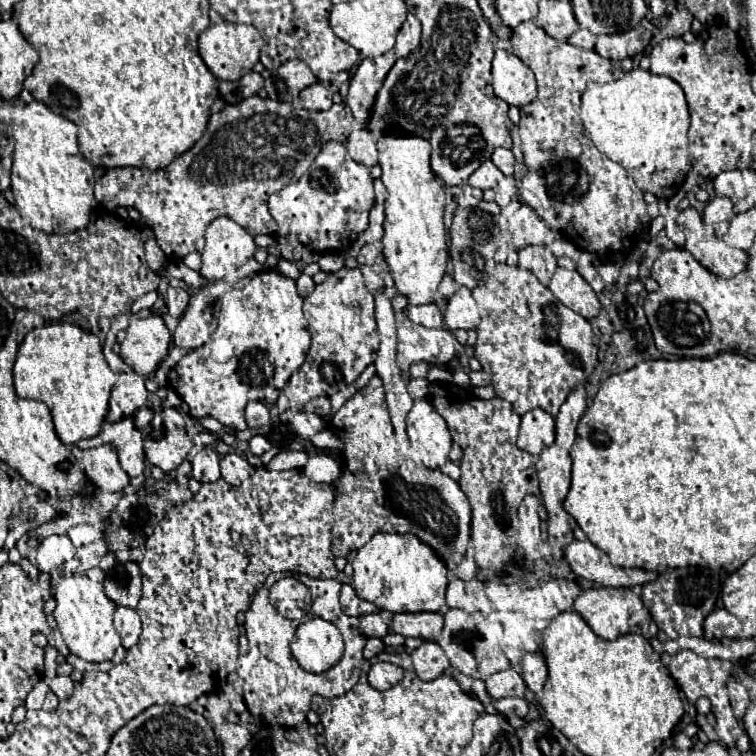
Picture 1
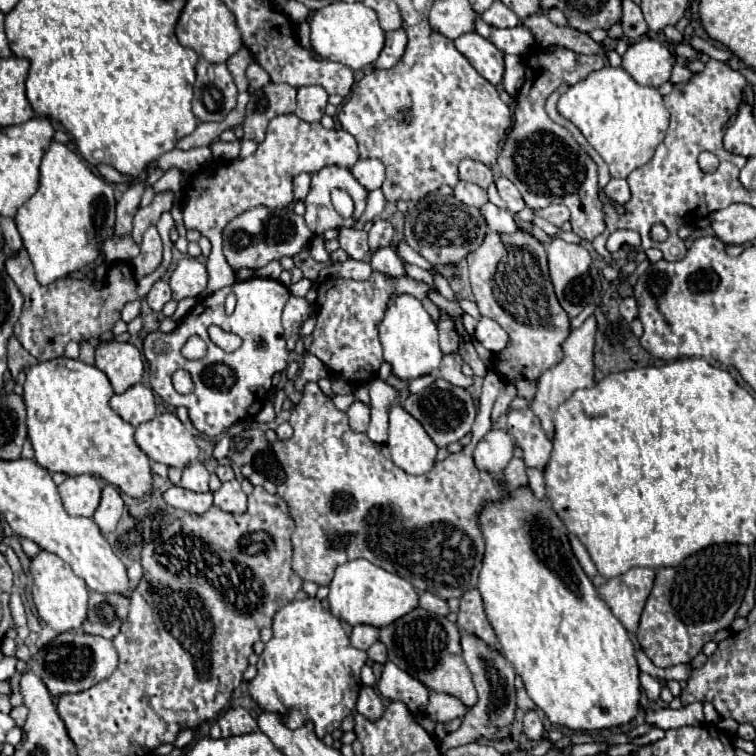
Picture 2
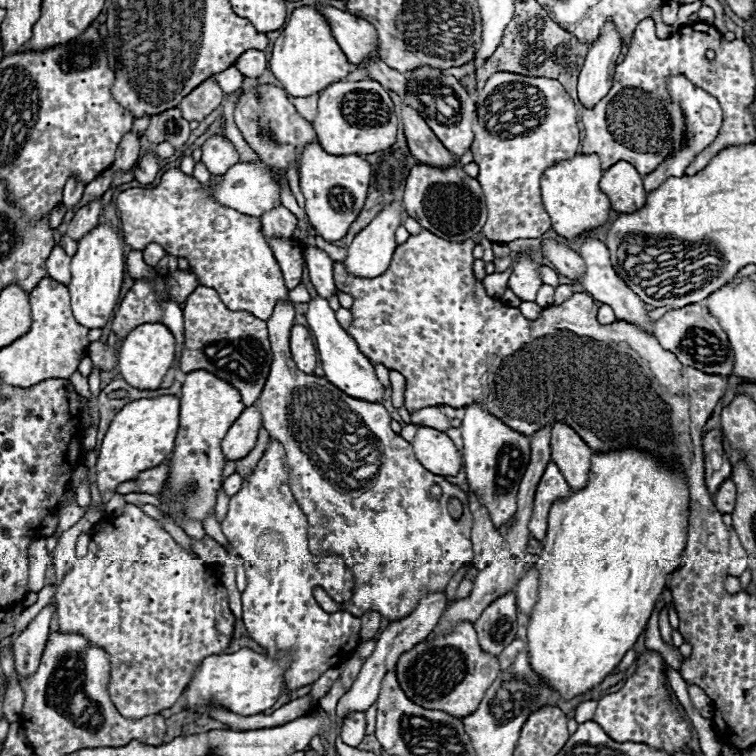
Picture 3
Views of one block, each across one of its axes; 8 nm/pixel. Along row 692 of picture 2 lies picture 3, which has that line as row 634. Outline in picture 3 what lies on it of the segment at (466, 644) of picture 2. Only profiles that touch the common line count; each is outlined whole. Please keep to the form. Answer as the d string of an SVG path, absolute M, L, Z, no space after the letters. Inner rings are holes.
M516 594L498 596L474 622L482 650L498 656L516 638Z

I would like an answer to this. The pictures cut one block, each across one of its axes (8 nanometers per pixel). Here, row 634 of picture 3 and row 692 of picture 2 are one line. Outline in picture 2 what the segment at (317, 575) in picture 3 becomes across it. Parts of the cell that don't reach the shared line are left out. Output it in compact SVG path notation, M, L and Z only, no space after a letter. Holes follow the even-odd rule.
M318 598L294 600L284 608L280 608L280 612L274 616L272 632L274 636L270 642L266 642L266 648L260 654L260 660L256 664L258 676L248 686L250 696L260 704L262 710L288 712L288 718L286 718L288 728L300 728L308 720L312 720L318 738L324 738L324 734L338 730L342 720L354 712L354 706L362 688L360 668L368 658L366 652L350 644L350 638L344 632L340 620L334 618L328 610L324 610Z

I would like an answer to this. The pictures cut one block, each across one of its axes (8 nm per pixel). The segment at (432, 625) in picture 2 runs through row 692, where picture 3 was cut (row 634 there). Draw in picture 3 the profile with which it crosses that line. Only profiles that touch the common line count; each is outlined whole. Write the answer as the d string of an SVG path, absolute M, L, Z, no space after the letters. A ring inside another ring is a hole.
M470 622L460 624L454 632L436 638L430 644L428 640L416 644L410 652L400 656L396 666L398 682L414 704L430 710L444 710L462 718L478 708L482 696L496 680L498 672L498 658L480 648L478 636L474 638L474 626Z

